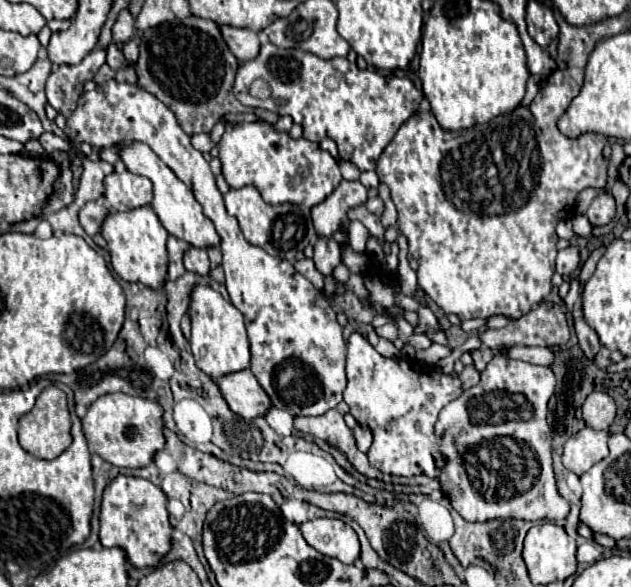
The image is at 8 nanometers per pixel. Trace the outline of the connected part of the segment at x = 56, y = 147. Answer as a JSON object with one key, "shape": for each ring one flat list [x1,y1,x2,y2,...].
{"shape":[[42,133,42,137,38,137,38,143,42,145,42,149,50,155,54,151,69,151,69,144,64,137,56,135,56,133]]}

